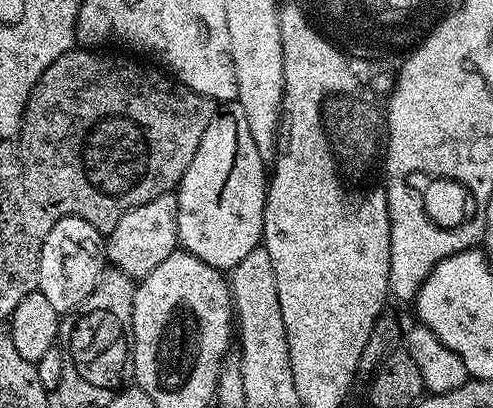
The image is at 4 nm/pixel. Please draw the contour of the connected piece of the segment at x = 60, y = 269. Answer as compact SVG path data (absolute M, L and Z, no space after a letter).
M63 218L50 228L38 260L38 292L61 316L83 304L106 269L106 242L101 231L81 218Z

